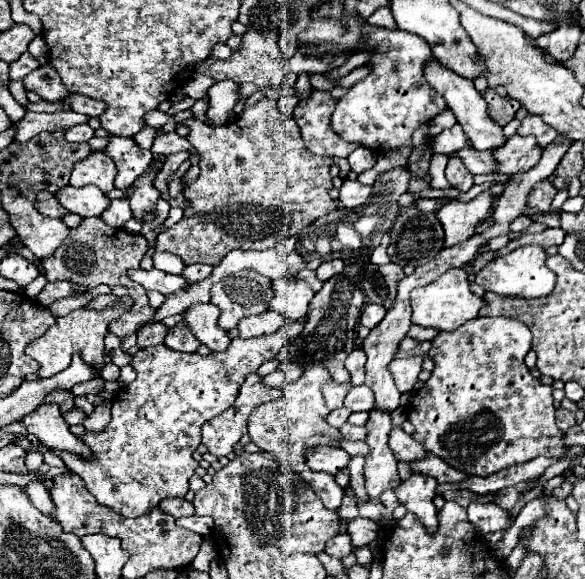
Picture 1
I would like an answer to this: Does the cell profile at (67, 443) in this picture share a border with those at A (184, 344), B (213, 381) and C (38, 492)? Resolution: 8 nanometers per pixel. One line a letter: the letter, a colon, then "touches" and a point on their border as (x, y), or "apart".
A: apart
B: touches (79, 455)
C: apart

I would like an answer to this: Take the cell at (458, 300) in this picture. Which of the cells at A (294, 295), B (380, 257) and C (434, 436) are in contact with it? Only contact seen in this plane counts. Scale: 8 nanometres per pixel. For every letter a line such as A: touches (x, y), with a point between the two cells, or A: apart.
A: apart
B: apart
C: touches (459, 326)

